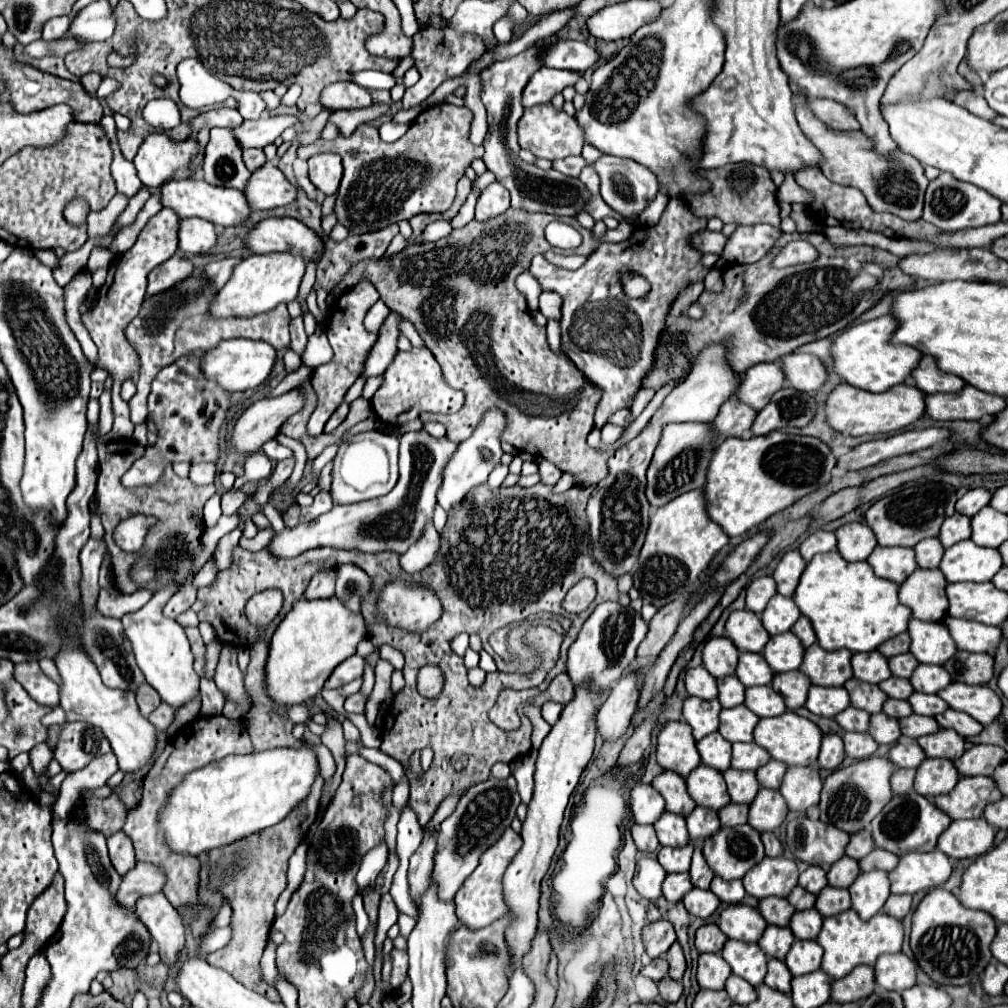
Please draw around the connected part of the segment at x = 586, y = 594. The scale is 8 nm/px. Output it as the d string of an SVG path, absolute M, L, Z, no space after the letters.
M581 579L565 595L563 609L569 613L581 613L593 603L593 599L595 599L595 583L591 579Z

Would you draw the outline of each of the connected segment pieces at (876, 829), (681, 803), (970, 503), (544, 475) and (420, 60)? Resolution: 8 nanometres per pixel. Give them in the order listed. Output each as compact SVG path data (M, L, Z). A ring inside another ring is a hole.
M911 791L907 795L895 795L893 801L889 801L871 821L871 827L877 847L903 857L907 851L933 851L939 835L949 827L949 823L951 819L947 813L941 813L941 809L937 809L937 805L933 805L927 797Z
M663 771L653 779L653 787L665 797L667 811L687 817L695 809L695 801L687 793L685 779L673 771Z
M979 487L979 489L971 489L967 491L955 505L957 513L963 513L967 517L973 517L977 511L981 511L983 507L987 507L991 501L991 491Z
M541 459L539 461L539 475L541 475L541 483L553 485L561 477L561 471L553 463L549 463L547 459Z
M443 21L441 27L421 29L413 37L413 49L411 49L411 57L415 61L413 67L421 73L421 79L417 81L413 91L405 91L401 100L403 109L420 105L445 79L461 75L483 53L485 53L485 45L483 45L481 37L465 37L465 35L457 33L453 29L453 25L449 25L449 21Z

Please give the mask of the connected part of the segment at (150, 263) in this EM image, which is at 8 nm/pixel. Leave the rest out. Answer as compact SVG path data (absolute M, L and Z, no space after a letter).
M161 209L155 217L151 217L147 221L147 225L143 227L143 231L139 233L137 243L129 251L119 255L115 259L115 263L111 265L105 285L99 289L99 299L97 299L95 309L91 309L83 315L83 323L85 323L91 339L95 341L95 345L99 349L99 355L97 355L99 359L95 365L99 369L107 369L109 377L113 377L111 395L113 395L115 421L113 421L113 429L105 435L107 441L123 441L123 439L133 437L135 425L129 419L129 405L119 397L119 389L121 389L123 381L137 377L141 361L139 361L137 353L129 347L129 343L125 341L123 329L139 313L141 303L145 301L149 271L175 255L175 251L177 251L177 227L179 227L179 219L177 219L177 213L173 213L171 209Z

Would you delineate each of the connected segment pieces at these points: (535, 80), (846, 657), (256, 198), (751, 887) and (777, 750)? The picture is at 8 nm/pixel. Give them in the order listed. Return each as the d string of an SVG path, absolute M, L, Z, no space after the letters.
M541 67L535 71L535 75L529 79L529 83L523 89L521 105L523 107L533 107L539 103L551 101L555 93L561 93L567 85L575 85L575 81L581 75L575 71L561 71L561 69L549 69Z
M813 643L805 651L801 671L811 679L813 685L823 687L841 687L847 679L853 677L851 669L851 651L825 651Z
M265 163L257 169L243 193L251 209L275 209L295 199L295 187L273 163Z
M765 857L743 877L743 885L745 891L757 899L771 895L787 897L791 889L797 885L797 879L799 867L795 865L795 861L787 857Z
M785 711L779 717L773 719L759 719L755 727L755 743L769 751L769 755L777 761L793 765L813 765L819 755L819 745L823 741L823 733L817 729L817 725L793 711Z

